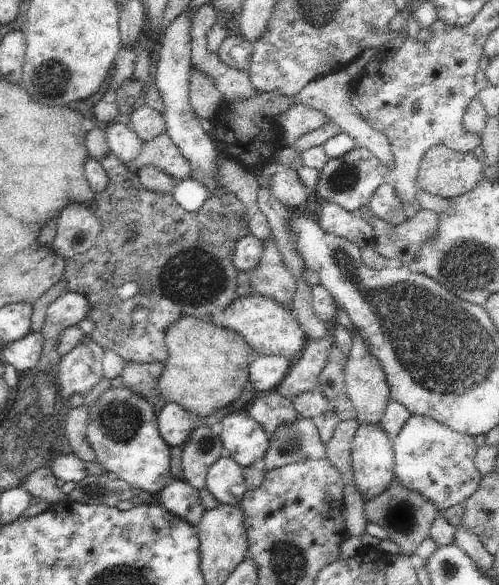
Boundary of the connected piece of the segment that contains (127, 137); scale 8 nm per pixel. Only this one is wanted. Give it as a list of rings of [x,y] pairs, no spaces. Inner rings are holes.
[[[114,123],[105,129],[109,151],[119,159],[123,165],[134,161],[140,155],[140,145],[143,141],[132,131],[128,125]]]

